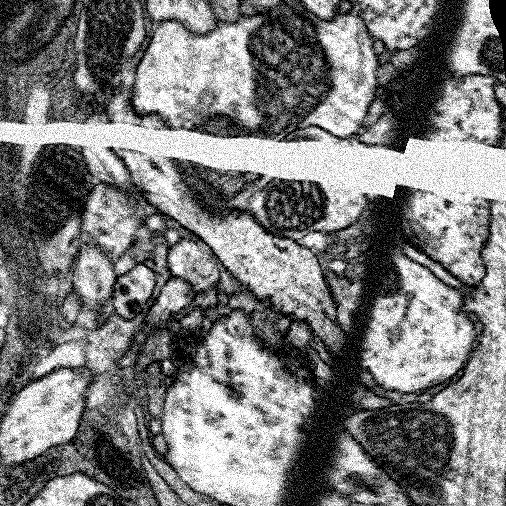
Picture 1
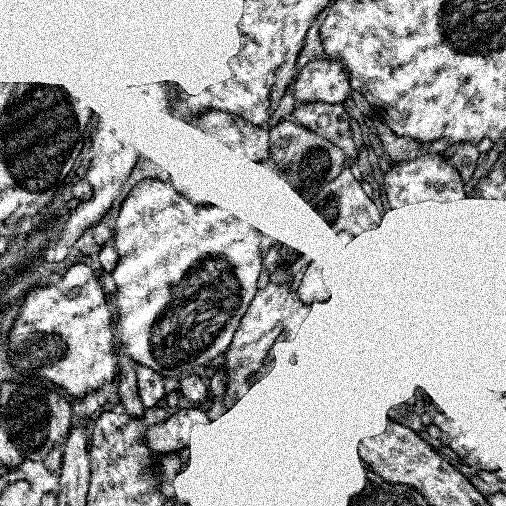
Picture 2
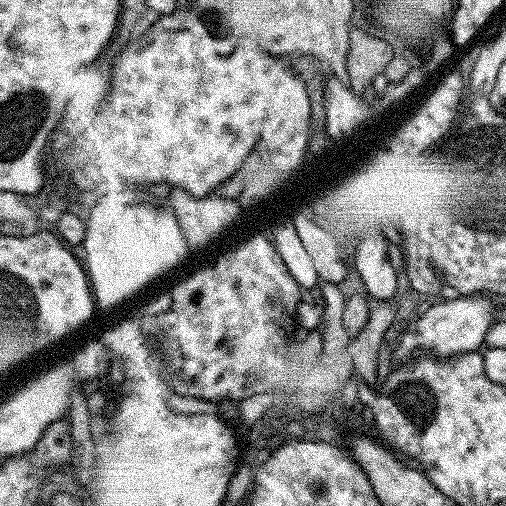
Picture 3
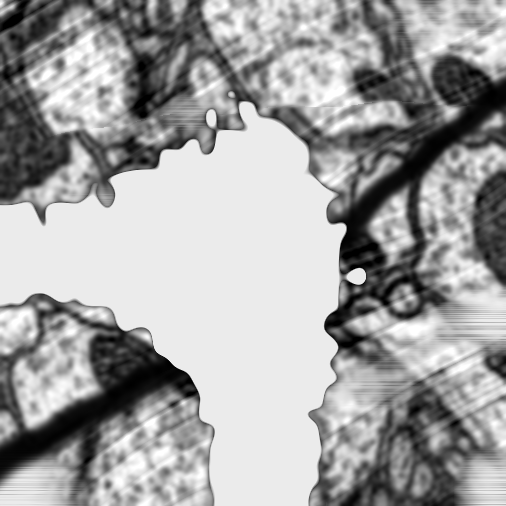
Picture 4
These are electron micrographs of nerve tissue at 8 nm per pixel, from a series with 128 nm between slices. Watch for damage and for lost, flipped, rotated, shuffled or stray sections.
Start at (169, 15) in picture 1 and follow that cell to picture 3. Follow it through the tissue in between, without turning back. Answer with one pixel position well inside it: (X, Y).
(235, 308)

